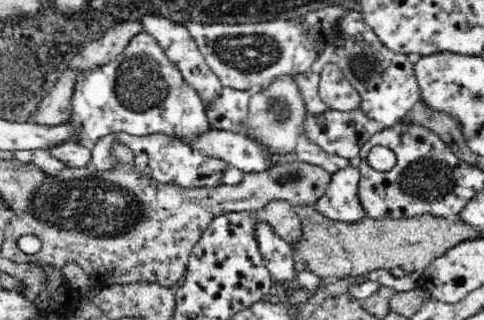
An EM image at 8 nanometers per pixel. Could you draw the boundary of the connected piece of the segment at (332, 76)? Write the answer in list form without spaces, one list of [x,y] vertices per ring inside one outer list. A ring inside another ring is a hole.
[[[328,63],[324,66],[317,95],[328,110],[346,112],[356,111],[362,107],[360,94],[346,80],[336,63]]]

